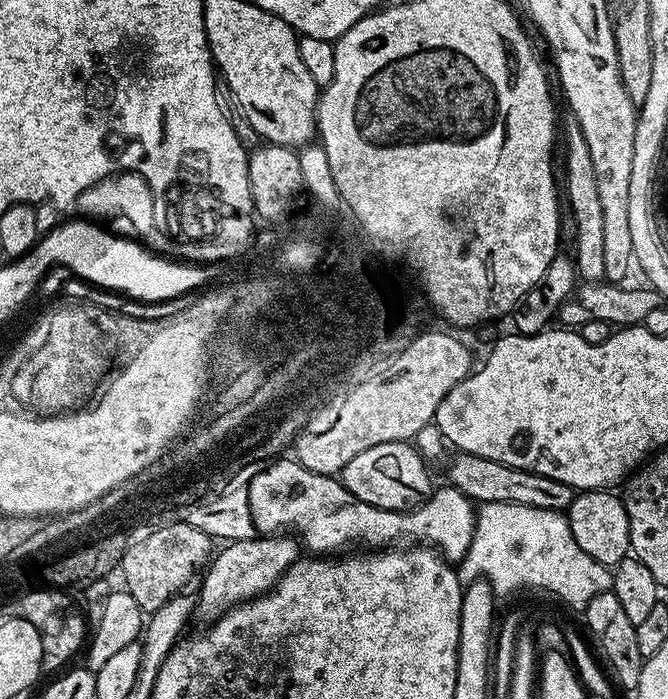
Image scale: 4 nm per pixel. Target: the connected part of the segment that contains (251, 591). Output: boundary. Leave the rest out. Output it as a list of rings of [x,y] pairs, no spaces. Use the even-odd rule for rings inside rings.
[[[288,534],[256,536],[252,540],[234,540],[225,543],[221,548],[224,549],[221,552],[219,549],[207,565],[208,573],[200,584],[200,600],[198,596],[194,604],[195,615],[197,617],[200,615],[204,622],[224,615],[237,604],[243,604],[254,596],[263,596],[269,592],[282,578],[282,574],[286,574],[292,563],[302,556],[301,545]]]

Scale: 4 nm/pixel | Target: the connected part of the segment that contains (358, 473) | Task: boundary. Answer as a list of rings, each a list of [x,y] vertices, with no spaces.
[[[399,440],[382,442],[382,446],[370,446],[370,450],[362,450],[358,458],[346,462],[342,473],[344,488],[352,492],[354,498],[382,510],[410,512],[420,507],[432,495],[434,483],[423,458],[412,446],[411,443]]]

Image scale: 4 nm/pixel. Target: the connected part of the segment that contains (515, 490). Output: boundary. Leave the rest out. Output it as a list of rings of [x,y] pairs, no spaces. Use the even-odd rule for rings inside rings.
[[[457,451],[455,455],[456,457],[448,464],[447,483],[466,494],[477,505],[518,503],[521,506],[541,507],[542,510],[561,513],[572,505],[574,489],[566,486],[566,482],[546,478],[546,474],[534,474],[529,468],[506,466],[490,458],[482,458],[478,454]]]

